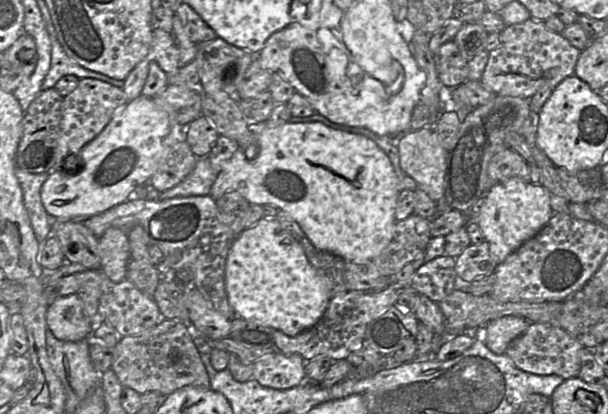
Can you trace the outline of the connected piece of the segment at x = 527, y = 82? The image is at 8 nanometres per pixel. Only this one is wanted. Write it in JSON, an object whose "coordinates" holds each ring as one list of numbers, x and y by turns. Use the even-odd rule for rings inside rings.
{"coordinates":[[529,19,506,26,500,33,498,46,490,52,480,82,496,95,531,99,541,88,554,89,565,78,574,75,581,51,564,36,545,27,543,21]]}

